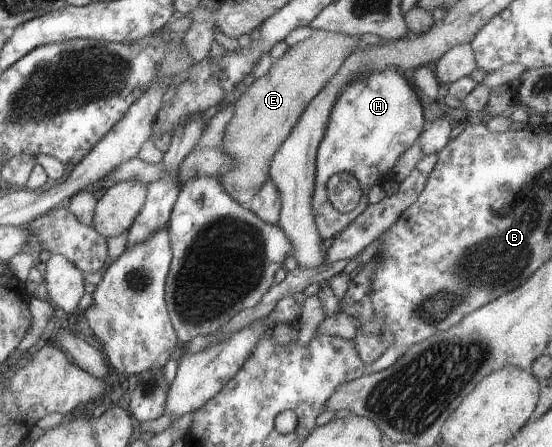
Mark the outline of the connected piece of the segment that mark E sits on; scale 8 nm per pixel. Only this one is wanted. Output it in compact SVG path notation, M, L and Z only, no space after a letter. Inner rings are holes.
M313 30L310 37L289 46L280 58L273 60L270 69L250 85L238 97L234 114L227 123L224 141L220 146L235 161L232 171L218 178L228 195L241 204L248 203L251 197L270 179L267 175L274 154L295 128L306 106L314 99L332 76L340 69L344 60L363 42L355 35L326 30Z

